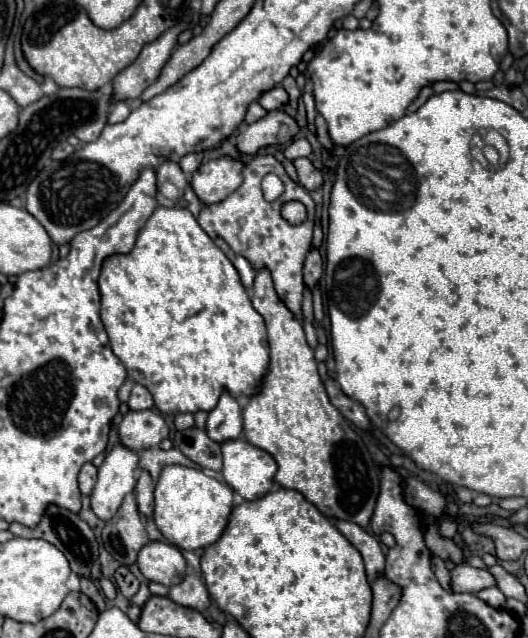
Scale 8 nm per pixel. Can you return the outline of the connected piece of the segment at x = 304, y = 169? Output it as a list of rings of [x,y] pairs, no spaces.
[[[298,158],[298,160],[294,160],[294,166],[296,166],[296,170],[298,170],[300,184],[302,184],[308,192],[318,190],[318,188],[322,186],[322,182],[324,182],[322,172],[312,166],[310,158]]]

